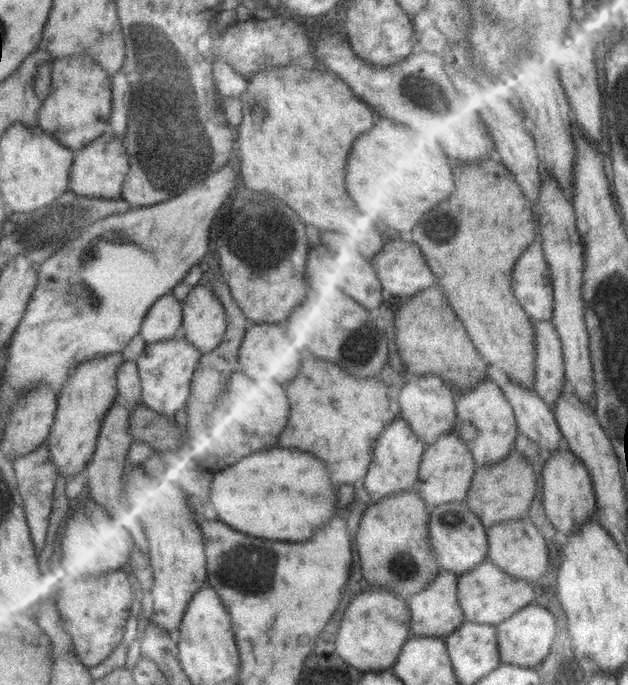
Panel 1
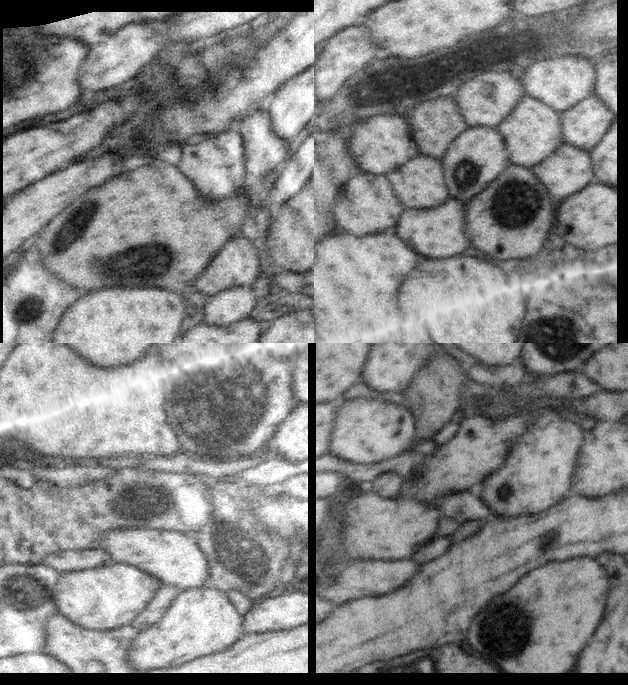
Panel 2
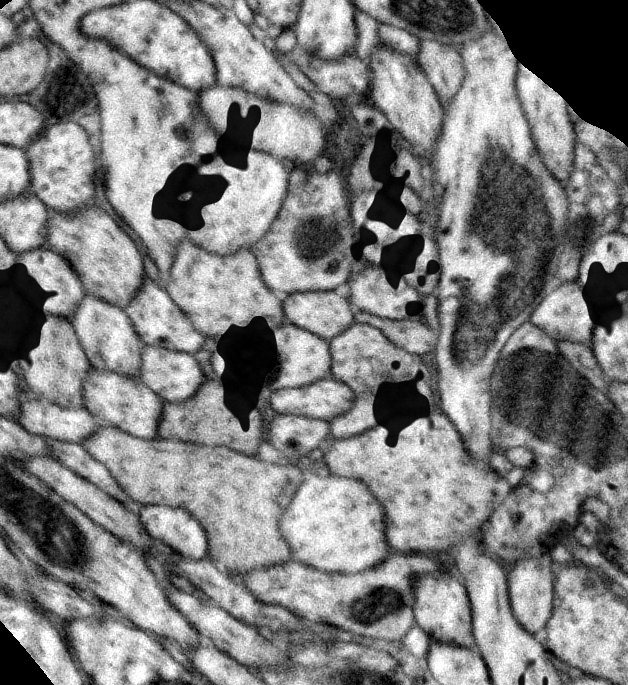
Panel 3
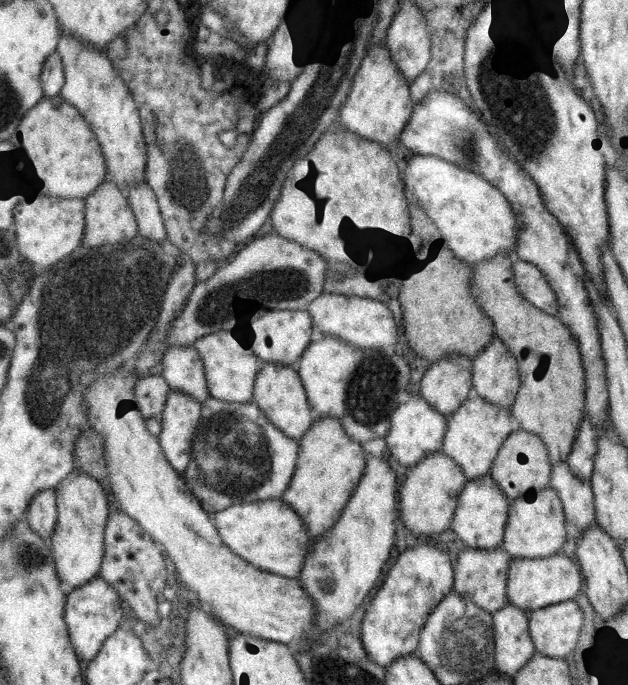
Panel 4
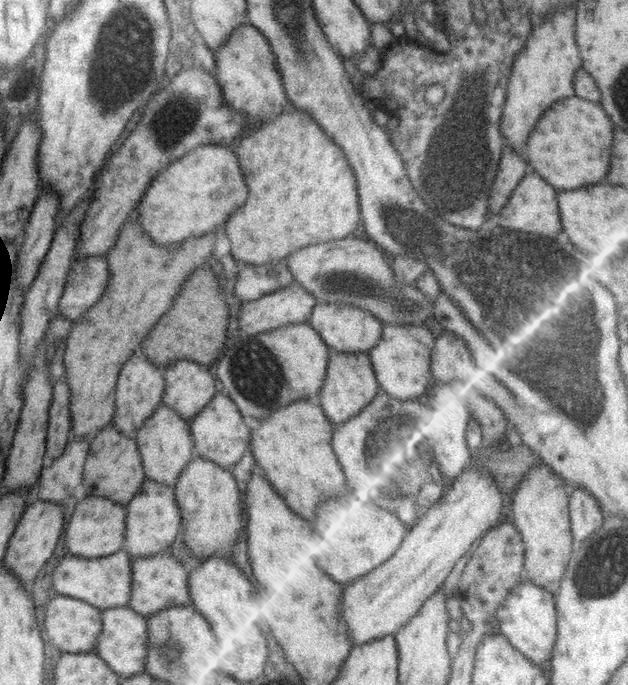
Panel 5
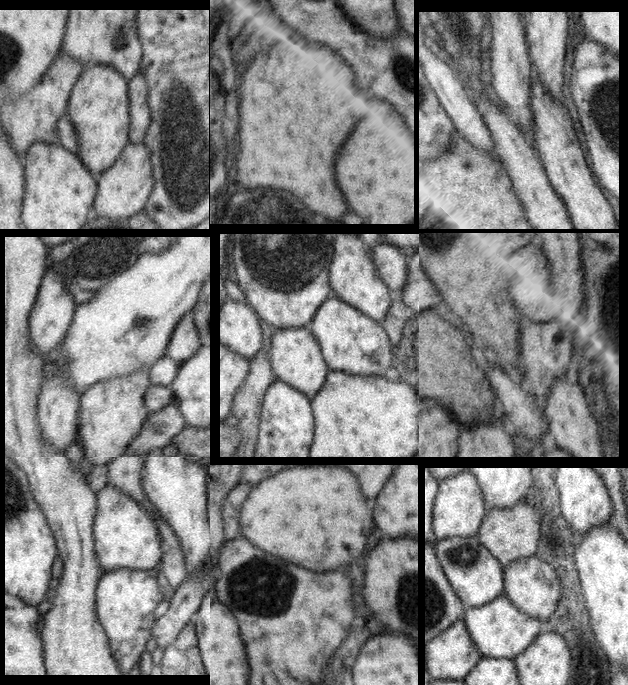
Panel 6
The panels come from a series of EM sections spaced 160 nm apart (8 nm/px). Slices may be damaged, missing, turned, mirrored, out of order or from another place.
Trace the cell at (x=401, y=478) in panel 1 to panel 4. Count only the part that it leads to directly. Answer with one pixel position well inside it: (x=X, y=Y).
(x=415, y=430)

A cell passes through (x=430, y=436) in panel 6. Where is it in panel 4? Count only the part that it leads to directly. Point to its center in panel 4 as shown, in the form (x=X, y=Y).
(x=448, y=384)

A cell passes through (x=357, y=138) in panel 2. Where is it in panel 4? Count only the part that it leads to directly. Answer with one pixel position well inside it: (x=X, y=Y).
(x=495, y=375)

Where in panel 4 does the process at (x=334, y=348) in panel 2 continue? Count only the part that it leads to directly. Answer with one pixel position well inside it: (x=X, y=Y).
(x=277, y=391)

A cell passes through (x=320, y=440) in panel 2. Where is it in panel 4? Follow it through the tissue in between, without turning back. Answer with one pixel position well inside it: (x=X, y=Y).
(x=230, y=367)

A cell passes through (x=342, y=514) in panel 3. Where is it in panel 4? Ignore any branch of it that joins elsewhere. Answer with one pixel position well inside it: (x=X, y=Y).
(x=475, y=220)

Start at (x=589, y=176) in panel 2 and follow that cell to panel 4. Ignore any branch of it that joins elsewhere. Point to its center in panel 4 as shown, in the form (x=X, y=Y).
(x=480, y=575)

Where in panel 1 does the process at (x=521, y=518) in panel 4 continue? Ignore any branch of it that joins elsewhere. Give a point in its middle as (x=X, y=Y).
(x=516, y=547)

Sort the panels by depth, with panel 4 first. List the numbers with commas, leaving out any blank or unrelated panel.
4, 5, 3, 1, 6, 2

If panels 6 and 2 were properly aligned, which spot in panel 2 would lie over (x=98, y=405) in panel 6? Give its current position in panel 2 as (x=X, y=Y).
(x=403, y=534)

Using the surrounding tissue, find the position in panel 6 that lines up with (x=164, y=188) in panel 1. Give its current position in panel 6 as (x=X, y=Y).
(x=182, y=217)

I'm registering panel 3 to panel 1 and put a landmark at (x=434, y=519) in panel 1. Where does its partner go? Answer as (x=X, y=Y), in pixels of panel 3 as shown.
(x=75, y=271)

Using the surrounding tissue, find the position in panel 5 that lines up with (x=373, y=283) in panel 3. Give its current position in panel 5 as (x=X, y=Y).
(x=407, y=364)

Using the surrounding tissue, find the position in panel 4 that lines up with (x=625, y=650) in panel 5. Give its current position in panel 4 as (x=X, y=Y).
(x=1, y=628)

